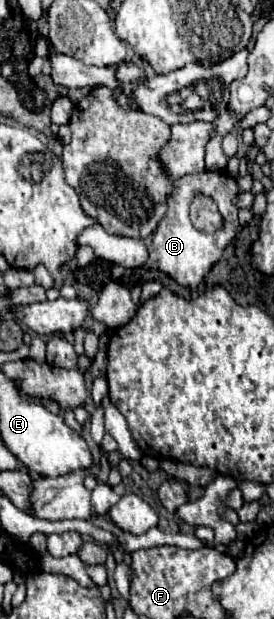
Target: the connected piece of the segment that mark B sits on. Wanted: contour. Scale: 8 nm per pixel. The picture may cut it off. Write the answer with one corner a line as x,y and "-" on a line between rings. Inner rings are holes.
203,171
195,175
183,175
173,181
173,193
167,197
167,213
159,221
157,231
153,233
153,247
149,247
149,259
147,267
159,269
173,277
179,285
197,289
197,285
203,281
203,277
211,271
211,267
221,259
227,245
233,243
233,239
239,233
239,221
237,221
237,207
233,203
233,197
239,193
237,181
229,177
227,173
215,173
215,171
-
197,193
209,195
217,205
225,219
225,227
213,235
197,231
189,221
189,205
195,199

